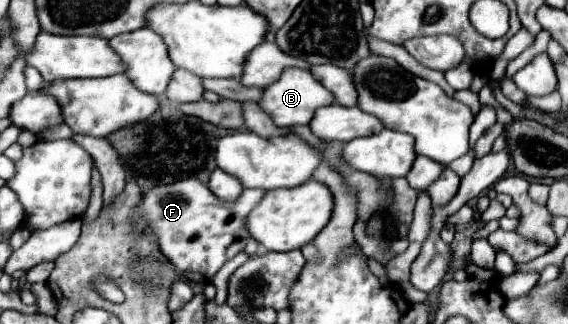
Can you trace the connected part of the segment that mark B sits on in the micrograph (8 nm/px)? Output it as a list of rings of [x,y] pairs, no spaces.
[[[287,67],[279,81],[271,83],[269,87],[265,87],[263,99],[259,101],[259,105],[269,113],[269,117],[273,119],[273,123],[277,127],[307,125],[313,119],[313,113],[319,107],[333,105],[333,103],[335,103],[333,93],[327,91],[309,71],[303,71],[303,69],[297,69],[297,67]]]

